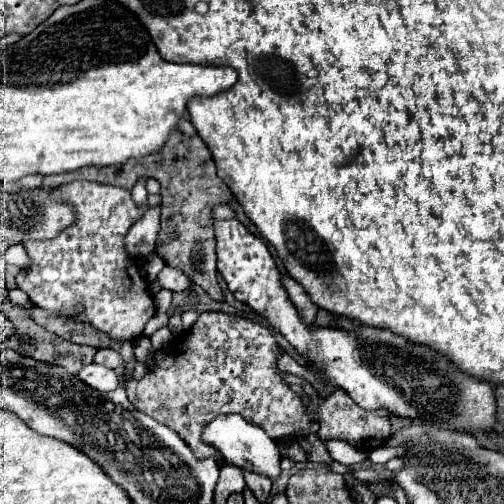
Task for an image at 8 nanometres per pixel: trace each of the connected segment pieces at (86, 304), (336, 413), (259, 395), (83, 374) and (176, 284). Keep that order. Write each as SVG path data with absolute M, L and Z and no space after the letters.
M77 180L53 188L49 196L53 200L69 204L75 212L75 222L53 240L23 242L29 256L29 266L19 270L19 274L15 276L17 286L29 296L29 300L35 306L43 310L67 312L67 318L81 324L89 324L119 340L133 340L141 336L143 326L155 314L155 304L153 304L153 296L149 294L149 284L141 274L139 262L135 262L135 258L125 248L125 236L131 230L131 226L143 218L149 206L137 206L127 188L99 184L99 182L85 182L85 180Z
M333 390L331 394L325 396L325 400L317 406L317 424L319 424L319 430L317 430L317 436L327 442L327 440L347 440L351 446L355 448L363 448L363 452L367 450L373 450L373 448L379 448L387 436L391 436L391 414L385 410L385 408L379 408L379 410L363 410L359 408L351 396L343 390Z
M203 312L185 334L177 336L171 342L171 346L155 352L155 358L147 362L147 374L143 376L143 380L139 382L133 380L131 372L135 362L129 362L123 384L127 388L127 396L131 404L139 412L175 430L189 444L195 456L215 456L219 460L221 456L201 440L203 424L207 424L211 418L219 414L241 414L247 422L261 426L273 440L279 440L283 436L291 438L297 430L309 426L311 418L307 416L301 398L295 392L291 392L291 388L277 374L275 360L279 352L281 348L277 340L273 338L271 330L267 330L265 326L223 312Z
M95 362L87 364L87 368L83 368L77 376L99 392L111 392L123 382L123 376L115 368L107 368L105 364L95 364Z
M165 265L159 272L157 281L161 284L162 289L171 290L171 292L183 292L189 286L189 278L181 270L171 268L169 265Z

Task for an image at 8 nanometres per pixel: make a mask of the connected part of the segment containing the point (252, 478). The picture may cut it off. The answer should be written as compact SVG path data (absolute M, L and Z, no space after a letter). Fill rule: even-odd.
M243 470L243 474L245 474L245 482L247 482L249 490L255 494L255 498L257 498L259 502L267 502L267 500L269 500L269 494L271 494L273 482L271 482L267 476L259 474L259 472Z

